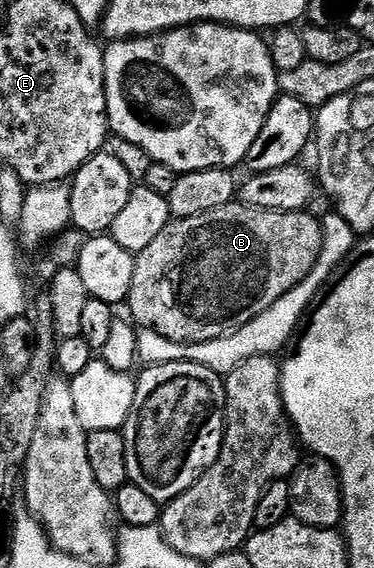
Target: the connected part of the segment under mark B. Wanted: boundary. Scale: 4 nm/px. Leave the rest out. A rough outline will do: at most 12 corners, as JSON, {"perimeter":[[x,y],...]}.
{"perimeter":[[230,203],[136,254],[128,316],[184,345],[316,270],[309,211]]}

